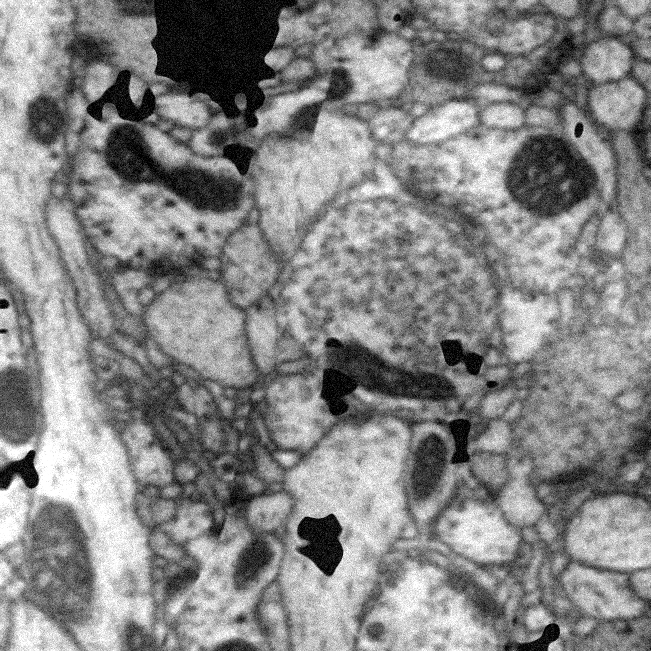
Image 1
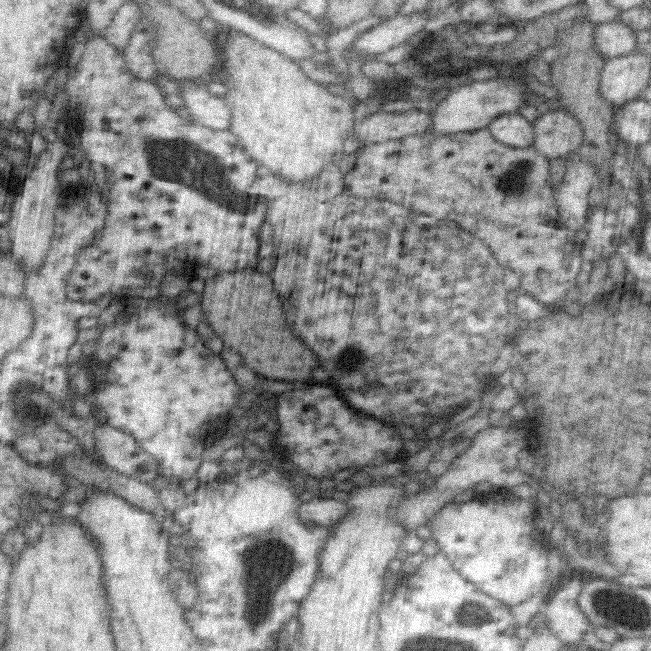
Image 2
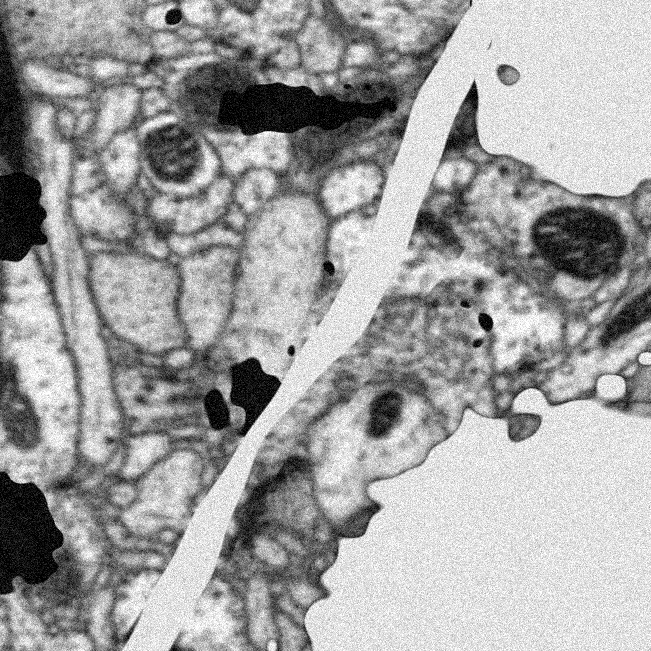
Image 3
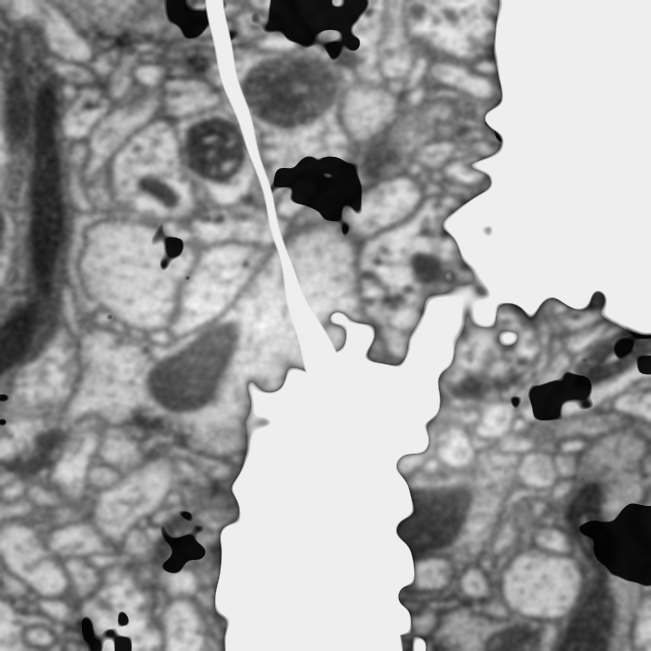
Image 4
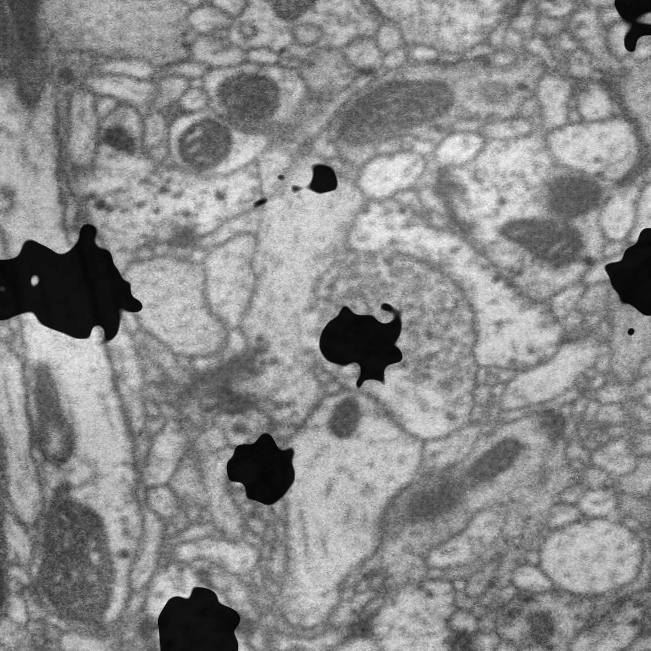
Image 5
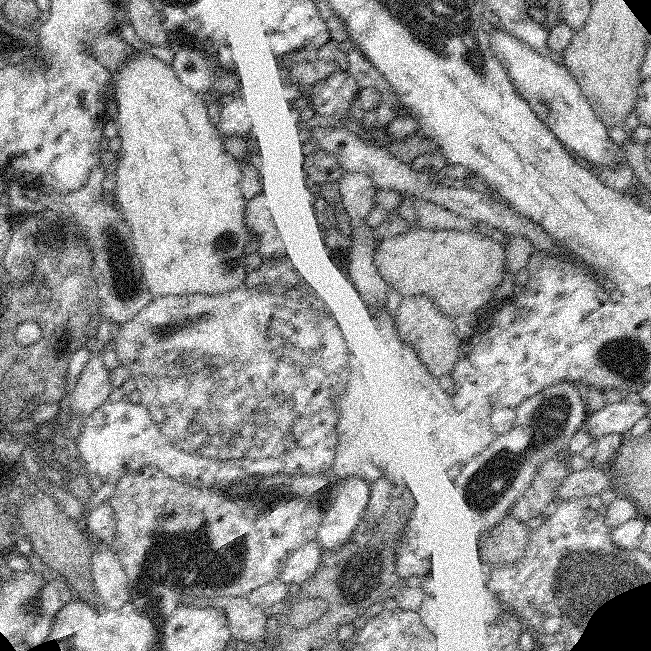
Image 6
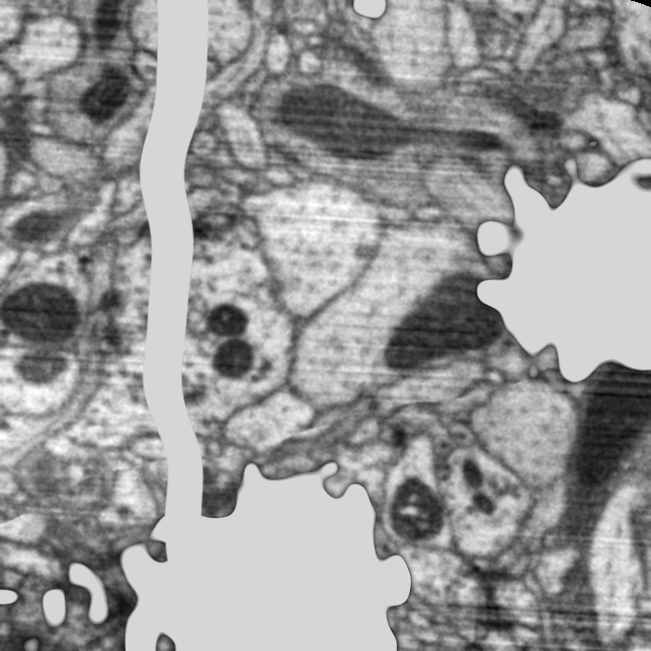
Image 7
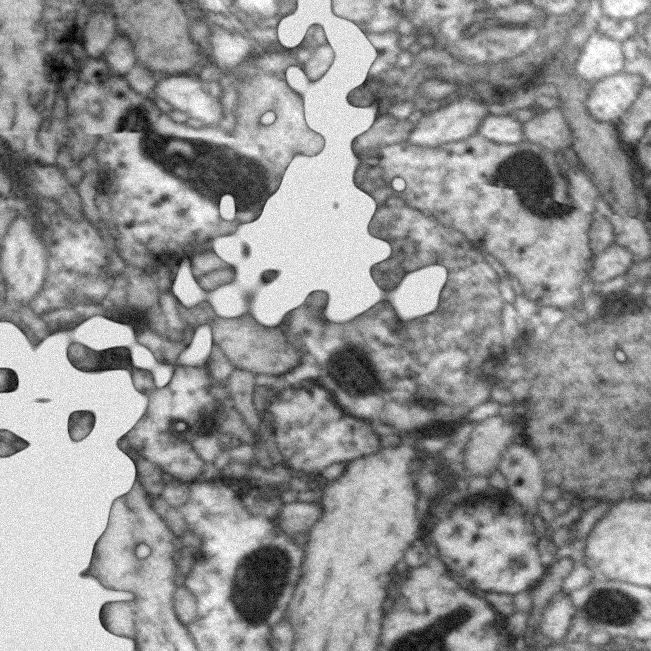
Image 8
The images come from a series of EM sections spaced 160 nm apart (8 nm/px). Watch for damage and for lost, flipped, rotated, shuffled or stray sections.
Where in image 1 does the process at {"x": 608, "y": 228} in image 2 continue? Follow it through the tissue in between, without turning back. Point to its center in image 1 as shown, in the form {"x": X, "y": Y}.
{"x": 597, "y": 154}

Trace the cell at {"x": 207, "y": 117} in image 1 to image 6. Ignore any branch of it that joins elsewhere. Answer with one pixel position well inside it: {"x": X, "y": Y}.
{"x": 616, "y": 418}

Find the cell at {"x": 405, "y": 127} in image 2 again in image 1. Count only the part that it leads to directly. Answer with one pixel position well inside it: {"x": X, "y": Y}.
{"x": 388, "y": 125}

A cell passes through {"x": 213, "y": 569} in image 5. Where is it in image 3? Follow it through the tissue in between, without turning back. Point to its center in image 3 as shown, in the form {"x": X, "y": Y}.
{"x": 293, "y": 638}

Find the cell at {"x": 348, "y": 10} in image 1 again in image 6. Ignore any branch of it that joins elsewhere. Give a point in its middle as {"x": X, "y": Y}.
{"x": 504, "y": 547}

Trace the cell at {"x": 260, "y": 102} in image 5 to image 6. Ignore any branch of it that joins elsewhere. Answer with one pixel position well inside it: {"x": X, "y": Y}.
{"x": 550, "y": 474}

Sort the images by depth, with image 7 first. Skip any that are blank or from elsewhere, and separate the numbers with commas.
7, 4, 3, 5, 6, 1, 8, 2

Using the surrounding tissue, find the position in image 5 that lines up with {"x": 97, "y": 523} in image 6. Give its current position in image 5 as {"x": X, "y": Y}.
{"x": 589, "y": 281}

